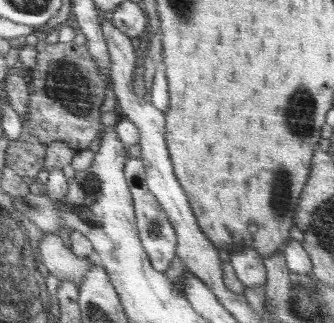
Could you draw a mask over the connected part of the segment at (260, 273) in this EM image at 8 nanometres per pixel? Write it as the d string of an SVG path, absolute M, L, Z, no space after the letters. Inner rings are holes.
M254 247L236 250L231 254L230 262L236 278L245 288L256 288L267 281L267 271L263 266L263 257Z

